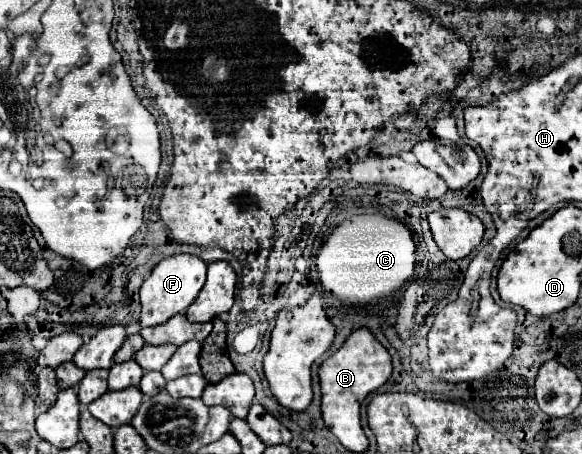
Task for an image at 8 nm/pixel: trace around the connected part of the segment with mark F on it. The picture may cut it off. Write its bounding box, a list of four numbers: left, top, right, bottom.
[139,253,207,327]

